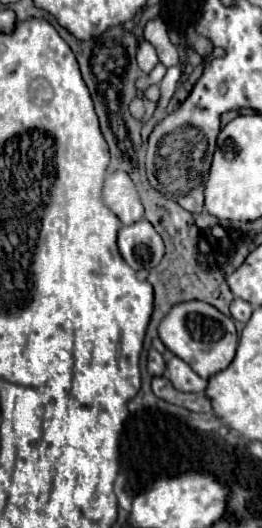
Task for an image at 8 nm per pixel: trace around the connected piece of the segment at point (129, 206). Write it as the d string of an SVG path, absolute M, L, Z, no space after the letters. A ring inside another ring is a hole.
M113 171L107 175L103 187L103 201L121 219L123 225L131 225L133 221L143 219L141 197L125 171Z

